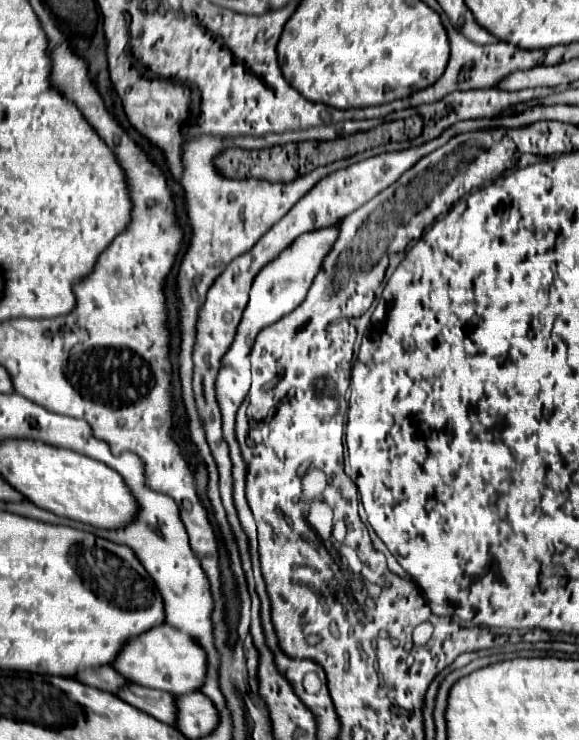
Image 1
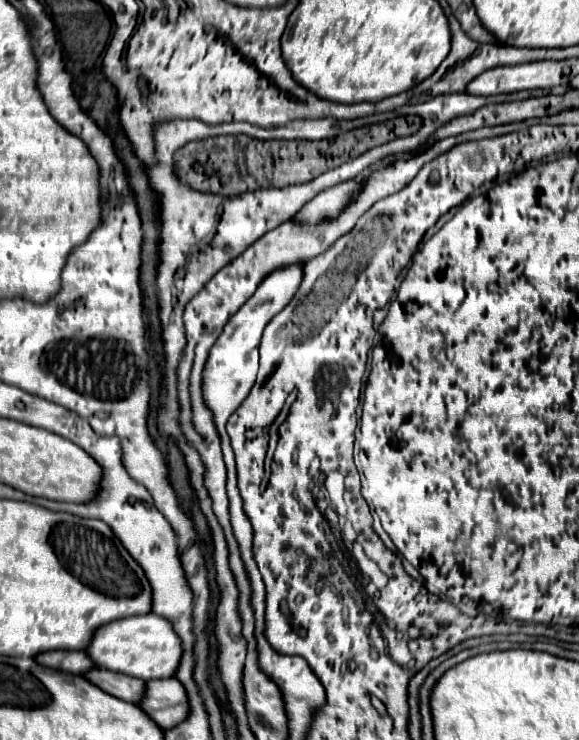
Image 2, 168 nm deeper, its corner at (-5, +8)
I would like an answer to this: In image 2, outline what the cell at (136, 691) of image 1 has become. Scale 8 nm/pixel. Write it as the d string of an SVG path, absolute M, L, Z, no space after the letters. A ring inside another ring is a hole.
M92 669L84 675L88 681L92 681L94 685L98 685L100 689L104 689L106 693L128 701L128 703L140 703L144 699L146 693L146 681L140 681L136 677L128 677L124 673L112 673L108 669Z

